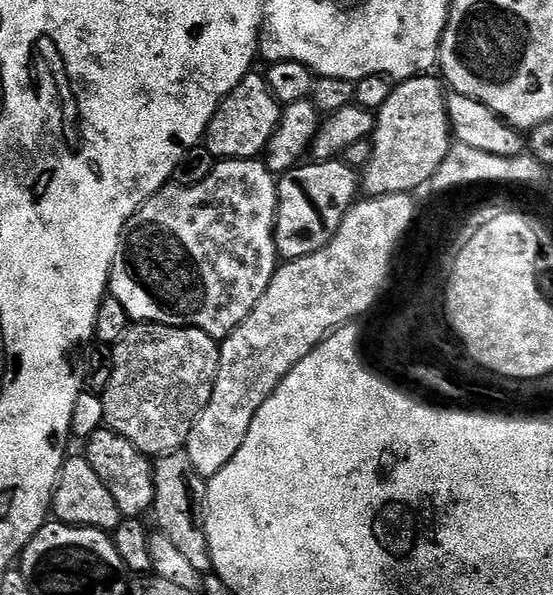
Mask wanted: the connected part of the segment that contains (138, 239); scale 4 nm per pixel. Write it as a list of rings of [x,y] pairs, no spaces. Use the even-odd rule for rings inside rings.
[[[220,160],[210,172],[210,176],[206,176],[206,180],[202,180],[202,184],[194,184],[193,186],[169,184],[164,186],[154,196],[150,196],[150,200],[142,203],[140,209],[136,211],[136,215],[128,221],[124,236],[120,240],[120,247],[114,256],[110,279],[111,297],[117,298],[122,303],[122,308],[126,308],[133,323],[153,322],[163,326],[193,326],[217,340],[228,338],[230,332],[234,332],[234,328],[238,324],[242,324],[242,320],[246,320],[246,316],[250,316],[250,312],[254,312],[254,304],[258,304],[258,300],[262,300],[262,292],[266,292],[266,288],[270,288],[270,280],[276,275],[278,269],[276,252],[277,185],[277,179],[269,172],[263,161],[234,160],[229,162]]]

